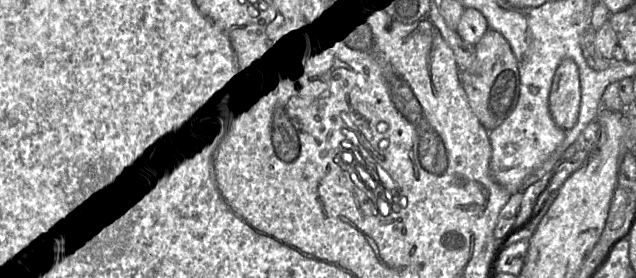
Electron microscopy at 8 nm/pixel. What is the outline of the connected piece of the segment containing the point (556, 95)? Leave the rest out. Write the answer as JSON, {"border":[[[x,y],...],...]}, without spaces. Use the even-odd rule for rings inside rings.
{"border":[[[565,58],[556,69],[549,92],[549,111],[557,127],[568,131],[576,124],[580,100],[578,67]]]}

